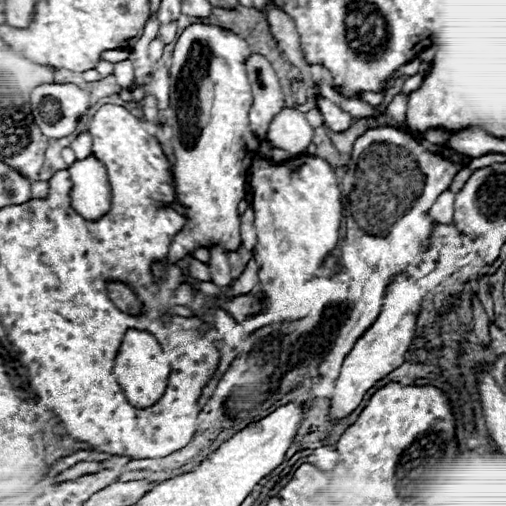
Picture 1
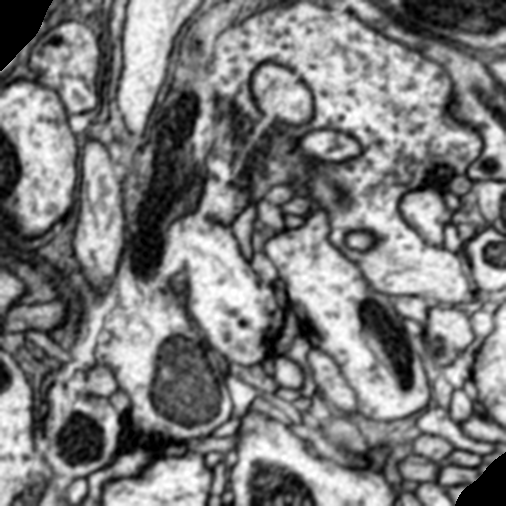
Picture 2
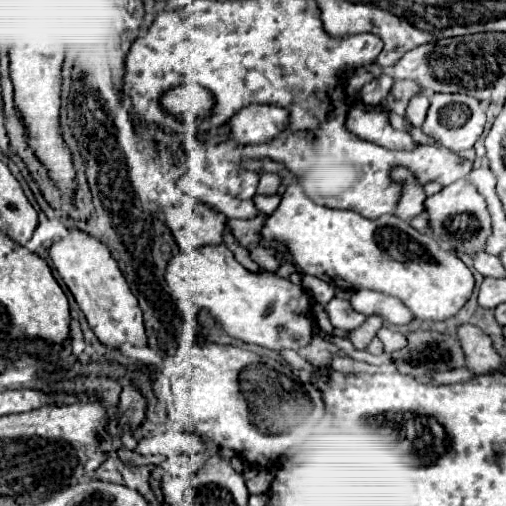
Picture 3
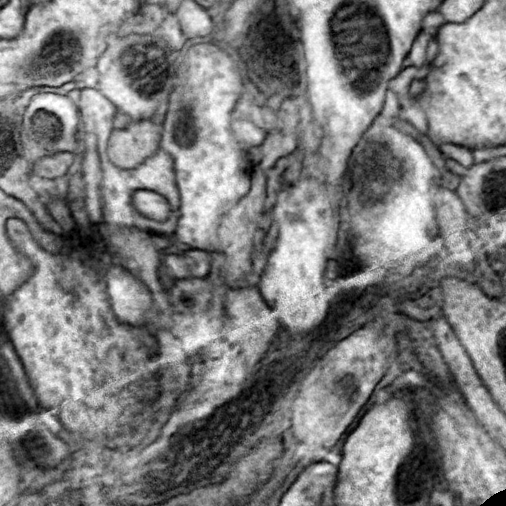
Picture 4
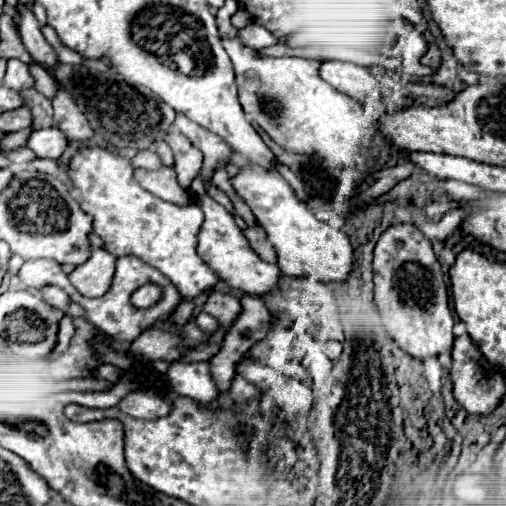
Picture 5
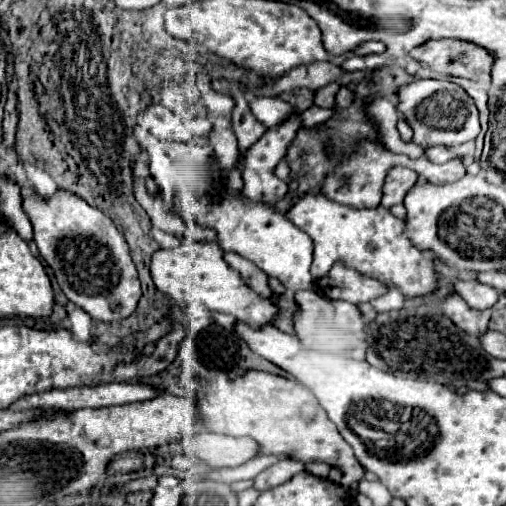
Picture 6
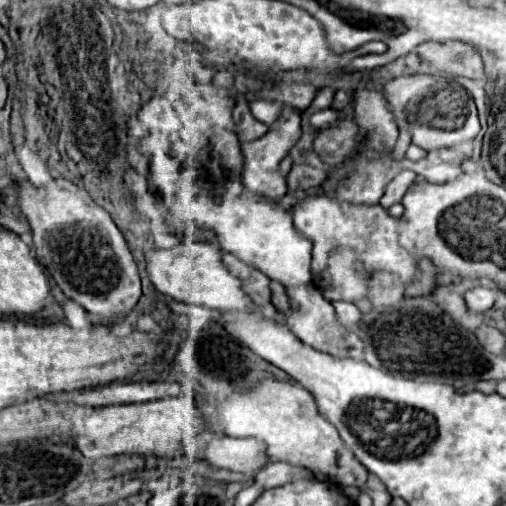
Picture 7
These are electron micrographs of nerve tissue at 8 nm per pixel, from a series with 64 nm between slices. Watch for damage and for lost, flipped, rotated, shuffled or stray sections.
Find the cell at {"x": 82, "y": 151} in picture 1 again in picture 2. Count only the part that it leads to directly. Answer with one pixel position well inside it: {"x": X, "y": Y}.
{"x": 453, "y": 244}

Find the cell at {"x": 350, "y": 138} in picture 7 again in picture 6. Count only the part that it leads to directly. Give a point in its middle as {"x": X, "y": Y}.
{"x": 315, "y": 116}

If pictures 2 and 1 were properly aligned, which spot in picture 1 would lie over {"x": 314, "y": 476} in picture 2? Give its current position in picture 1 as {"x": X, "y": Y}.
{"x": 329, "y": 35}

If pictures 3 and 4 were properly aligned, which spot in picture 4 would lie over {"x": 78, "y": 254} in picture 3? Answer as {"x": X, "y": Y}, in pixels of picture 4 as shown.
{"x": 324, "y": 413}

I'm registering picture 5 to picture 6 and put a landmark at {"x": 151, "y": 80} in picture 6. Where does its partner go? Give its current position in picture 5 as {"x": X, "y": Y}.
{"x": 296, "y": 449}

